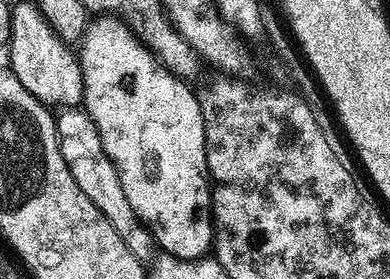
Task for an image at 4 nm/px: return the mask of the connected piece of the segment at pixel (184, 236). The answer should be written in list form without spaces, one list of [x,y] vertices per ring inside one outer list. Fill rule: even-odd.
[[[97,19],[97,21],[88,26],[87,32],[83,38],[83,44],[79,49],[79,60],[81,63],[81,73],[85,77],[85,92],[83,94],[83,108],[94,121],[95,127],[101,136],[103,147],[107,155],[113,161],[113,166],[117,169],[119,183],[123,187],[123,195],[127,195],[127,203],[135,211],[135,215],[140,221],[144,221],[146,226],[153,234],[154,242],[161,245],[166,254],[174,257],[181,257],[184,261],[198,260],[210,252],[211,246],[215,241],[215,214],[213,211],[213,194],[211,192],[211,178],[209,175],[209,164],[207,163],[207,151],[205,150],[205,124],[203,123],[203,111],[198,94],[193,94],[188,84],[170,73],[147,46],[142,45],[133,30],[120,19]]]

